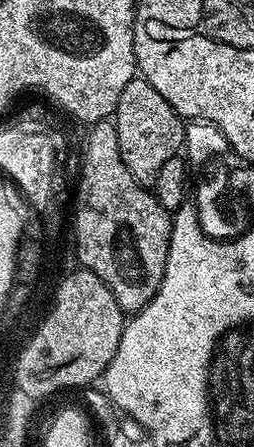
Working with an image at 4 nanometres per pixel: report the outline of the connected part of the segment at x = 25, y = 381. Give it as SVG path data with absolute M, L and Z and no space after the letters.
M83 267L65 272L62 288L59 291L55 313L46 315L45 323L39 329L39 334L32 340L31 346L24 352L20 360L20 385L28 393L44 394L45 391L59 386L63 391L76 389L79 385L88 385L91 381L99 382L104 376L110 359L114 359L114 351L118 351L118 343L122 339L122 331L126 324L124 308L114 297L114 291L98 275Z

